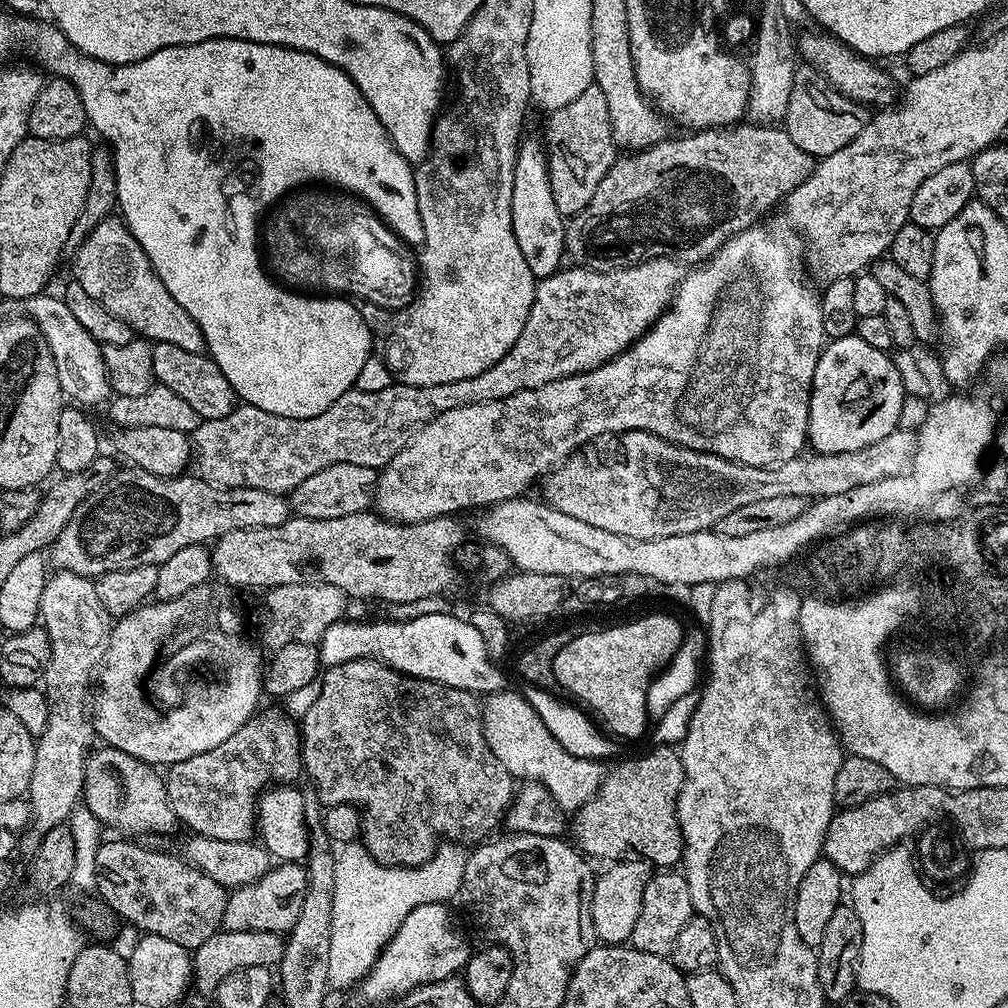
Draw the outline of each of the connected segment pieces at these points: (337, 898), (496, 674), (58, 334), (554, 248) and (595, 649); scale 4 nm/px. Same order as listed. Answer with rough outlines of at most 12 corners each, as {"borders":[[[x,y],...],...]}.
{"borders":[[[468,852],[416,868],[335,853],[329,985],[354,989],[415,907],[460,894]],[[448,612],[326,630],[321,665],[374,658],[406,676],[506,688],[478,630]],[[32,296],[22,312],[54,354],[61,393],[107,401],[103,347],[63,298]],[[521,139],[512,225],[538,278],[566,260],[565,217],[554,206],[548,153]],[[664,612],[573,635],[554,678],[636,740],[684,641]]]}

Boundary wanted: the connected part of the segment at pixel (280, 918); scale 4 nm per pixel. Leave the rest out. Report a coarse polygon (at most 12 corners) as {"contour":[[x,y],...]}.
{"contour":[[277,863],[228,892],[223,927],[288,934],[306,890],[303,863]]}

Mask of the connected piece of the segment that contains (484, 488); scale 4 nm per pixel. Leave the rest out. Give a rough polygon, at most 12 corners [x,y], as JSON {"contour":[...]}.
{"contour":[[753,226],[593,372],[436,413],[379,469],[417,524],[611,432],[755,468],[808,444],[801,237]]}

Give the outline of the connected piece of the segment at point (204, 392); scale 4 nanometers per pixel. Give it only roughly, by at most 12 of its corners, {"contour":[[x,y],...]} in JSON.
{"contour":[[152,344],[156,384],[201,421],[238,407],[234,386],[204,352]]}

